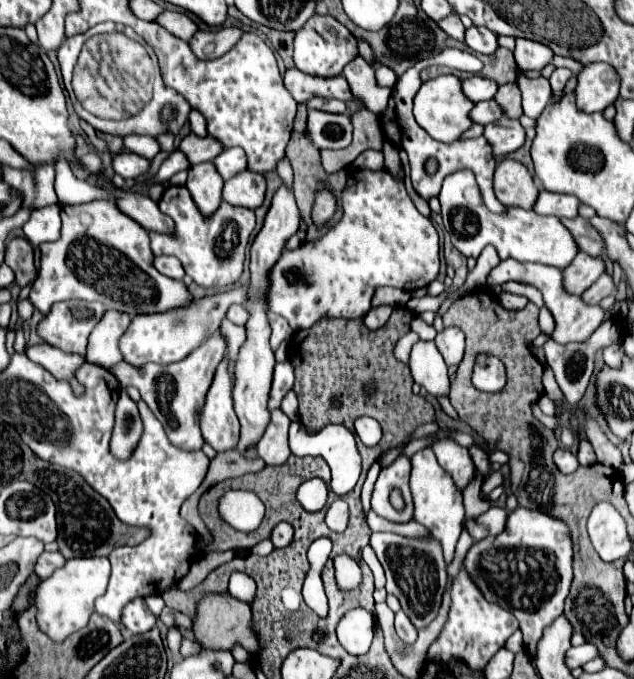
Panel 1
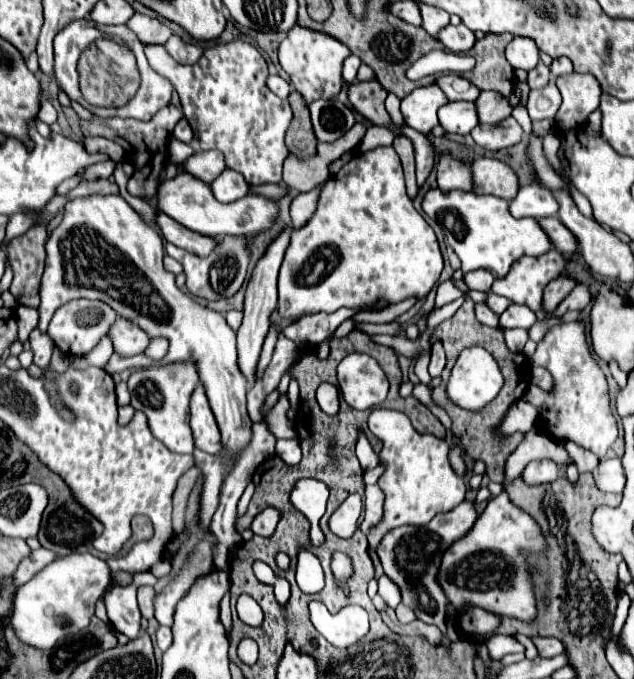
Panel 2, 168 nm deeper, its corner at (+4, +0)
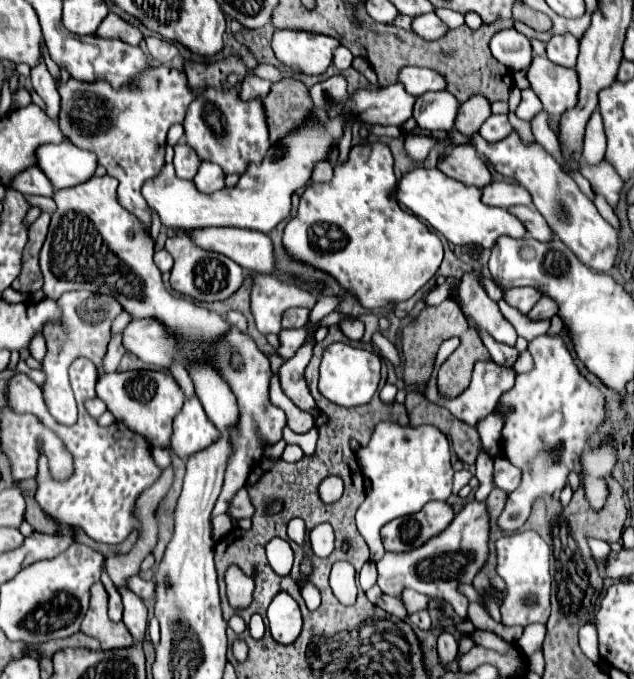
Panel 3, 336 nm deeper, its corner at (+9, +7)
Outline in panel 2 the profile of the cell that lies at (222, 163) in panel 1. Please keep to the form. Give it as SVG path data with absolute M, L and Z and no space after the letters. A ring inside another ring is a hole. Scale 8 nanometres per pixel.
M195 151L181 163L181 167L203 183L211 183L225 169L223 155L219 155L219 151Z

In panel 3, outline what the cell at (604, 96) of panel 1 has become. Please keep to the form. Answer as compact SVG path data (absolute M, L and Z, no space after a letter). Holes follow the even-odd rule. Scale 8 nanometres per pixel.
M534 56L528 66L530 88L538 94L544 104L544 110L560 118L562 112L574 108L578 104L578 76L576 70L558 66L548 58Z

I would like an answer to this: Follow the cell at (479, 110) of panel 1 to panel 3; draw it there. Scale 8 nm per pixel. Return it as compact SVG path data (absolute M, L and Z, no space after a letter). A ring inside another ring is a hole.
M426 92L418 96L414 106L414 120L420 128L436 132L444 130L450 132L454 128L454 120L458 114L460 102L456 96L450 96L450 92Z

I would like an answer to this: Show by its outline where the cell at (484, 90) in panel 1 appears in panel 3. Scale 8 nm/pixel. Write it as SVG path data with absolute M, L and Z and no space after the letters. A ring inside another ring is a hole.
M416 66L402 68L400 82L404 84L406 92L410 92L412 96L422 96L424 92L446 88L446 78L442 74L430 68L416 68Z

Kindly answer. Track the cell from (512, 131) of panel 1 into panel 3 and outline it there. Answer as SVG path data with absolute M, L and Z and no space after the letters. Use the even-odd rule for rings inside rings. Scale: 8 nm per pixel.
M498 114L498 116L490 116L482 126L480 126L480 136L486 142L498 142L504 140L510 132L512 132L512 124L508 122L506 114Z

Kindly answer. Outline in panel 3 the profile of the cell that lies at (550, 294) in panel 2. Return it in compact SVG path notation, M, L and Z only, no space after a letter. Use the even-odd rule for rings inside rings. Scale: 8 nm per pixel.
M512 288L504 292L504 300L524 314L528 314L530 308L534 308L538 298L542 298L542 294L536 288Z

